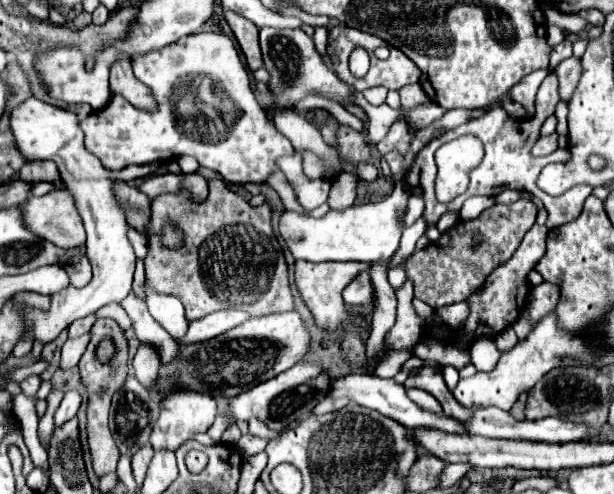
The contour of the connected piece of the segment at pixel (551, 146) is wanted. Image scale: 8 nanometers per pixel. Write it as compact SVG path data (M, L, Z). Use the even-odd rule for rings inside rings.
M552 133L552 135L546 135L546 137L540 137L536 141L536 145L532 147L532 155L550 155L558 149L558 135Z

